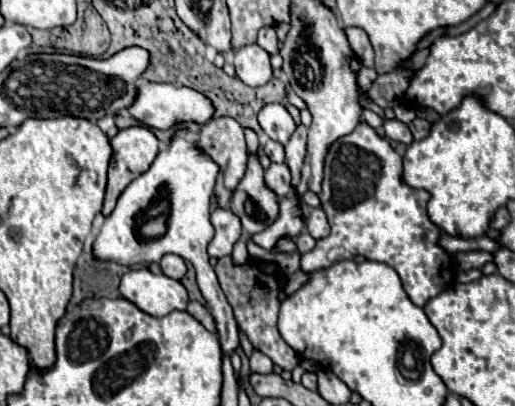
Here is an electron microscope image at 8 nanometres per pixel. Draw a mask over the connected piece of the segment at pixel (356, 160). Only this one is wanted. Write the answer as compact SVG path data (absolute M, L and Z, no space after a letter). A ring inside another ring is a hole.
M359 121L357 129L353 133L339 137L325 155L325 171L323 171L323 191L321 191L321 205L327 213L331 235L327 239L319 239L317 245L301 255L301 269L303 271L317 271L329 267L327 253L333 247L343 247L345 257L363 257L369 261L379 261L397 271L401 277L401 283L409 295L409 299L417 307L425 307L429 299L451 287L455 279L455 267L445 249L437 245L439 241L439 227L435 227L427 217L427 201L429 193L423 189L409 187L401 177L401 155L391 147L389 139L379 135L371 125L365 121Z

